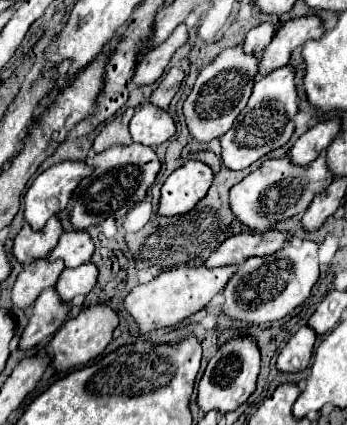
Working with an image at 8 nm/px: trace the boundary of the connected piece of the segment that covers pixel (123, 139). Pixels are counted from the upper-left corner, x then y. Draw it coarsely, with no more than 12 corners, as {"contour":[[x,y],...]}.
{"contour":[[133,109],[113,117],[93,141],[101,153],[111,145],[129,145]]}

